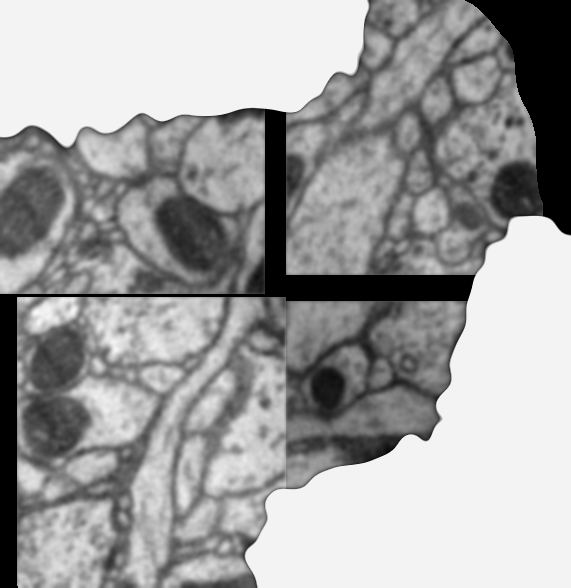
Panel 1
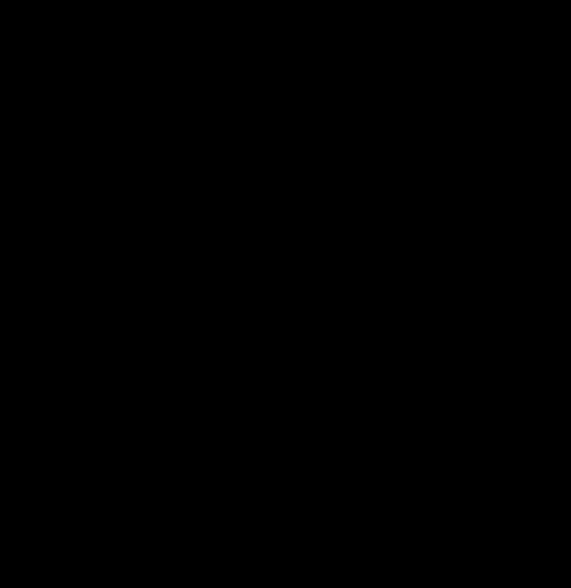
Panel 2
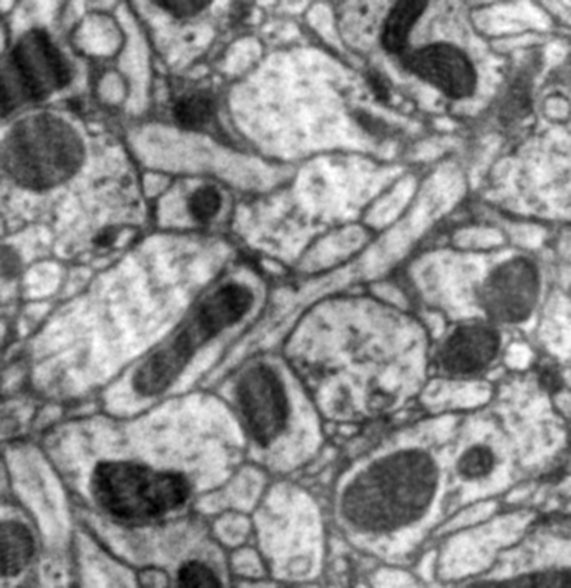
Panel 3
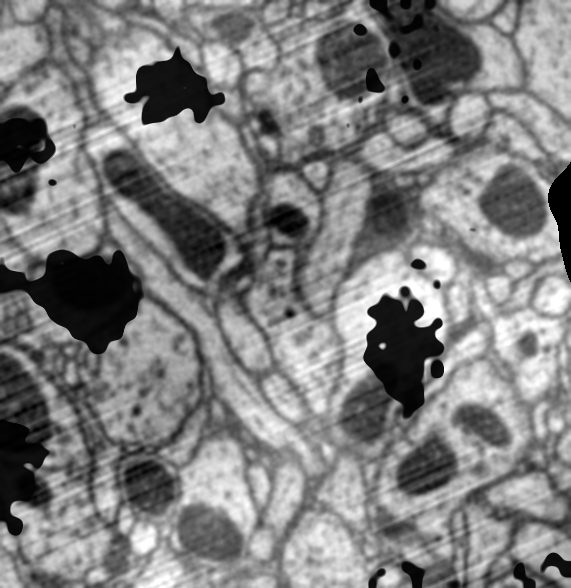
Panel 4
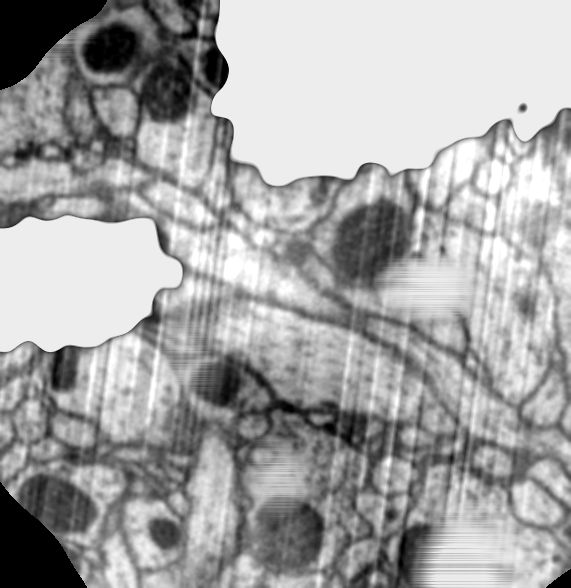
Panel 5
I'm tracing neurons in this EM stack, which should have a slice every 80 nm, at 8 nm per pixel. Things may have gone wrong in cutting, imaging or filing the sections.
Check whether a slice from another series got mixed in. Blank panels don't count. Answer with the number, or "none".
none

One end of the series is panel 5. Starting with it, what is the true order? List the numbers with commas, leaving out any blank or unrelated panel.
5, 1, 3, 4

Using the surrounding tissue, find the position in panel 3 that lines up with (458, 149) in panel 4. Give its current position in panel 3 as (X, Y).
(128, 44)

